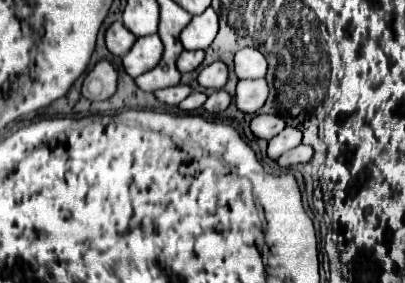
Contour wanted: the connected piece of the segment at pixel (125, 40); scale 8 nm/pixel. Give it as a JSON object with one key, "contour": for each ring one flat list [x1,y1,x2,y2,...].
{"contour":[[116,20,106,30,106,46,116,56,124,56,134,46,134,42,136,42,136,36,132,32,128,32,120,20]]}

